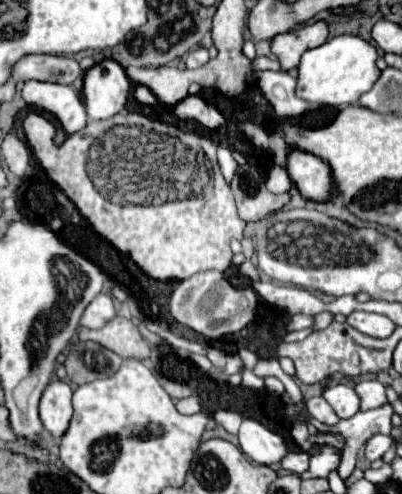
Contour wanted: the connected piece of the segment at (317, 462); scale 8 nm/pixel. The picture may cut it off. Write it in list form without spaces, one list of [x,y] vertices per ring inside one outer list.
[[[324,432],[324,438],[318,434],[310,434],[310,448],[300,448],[308,454],[308,470],[304,470],[302,478],[328,478],[330,472],[338,472],[342,454],[346,452],[346,442],[340,432]]]

